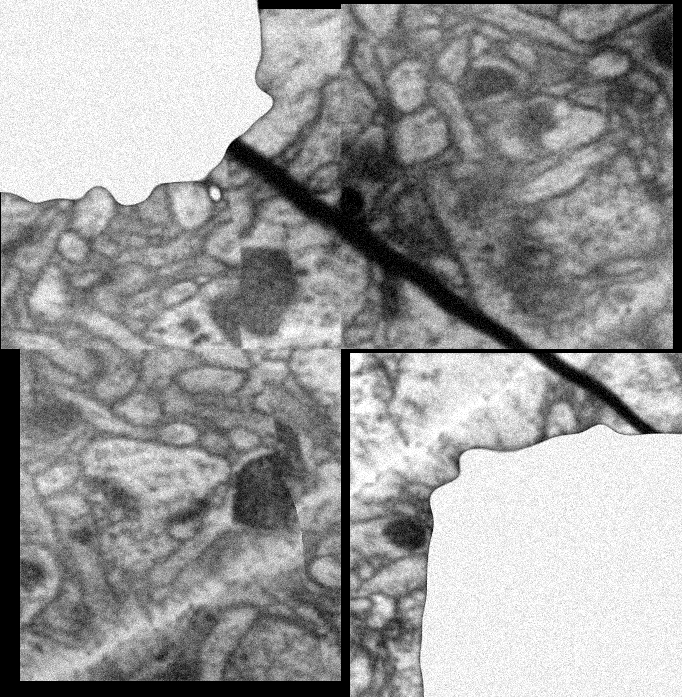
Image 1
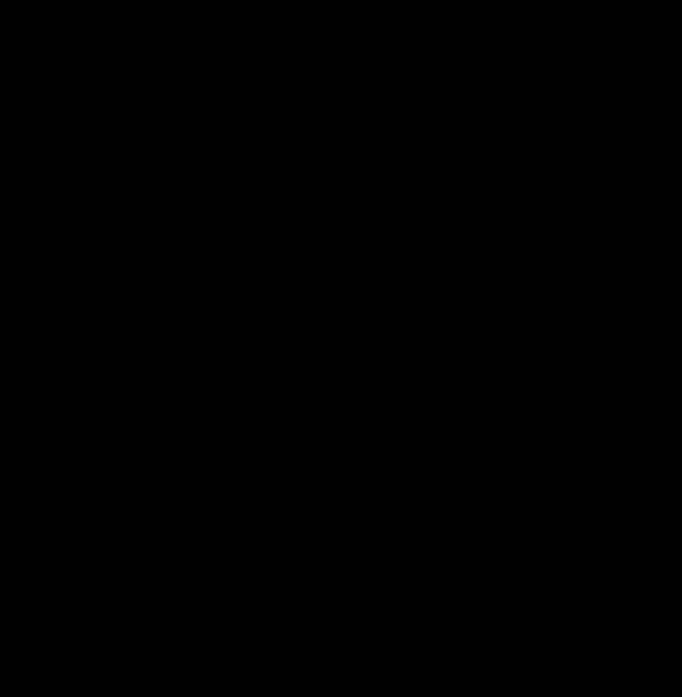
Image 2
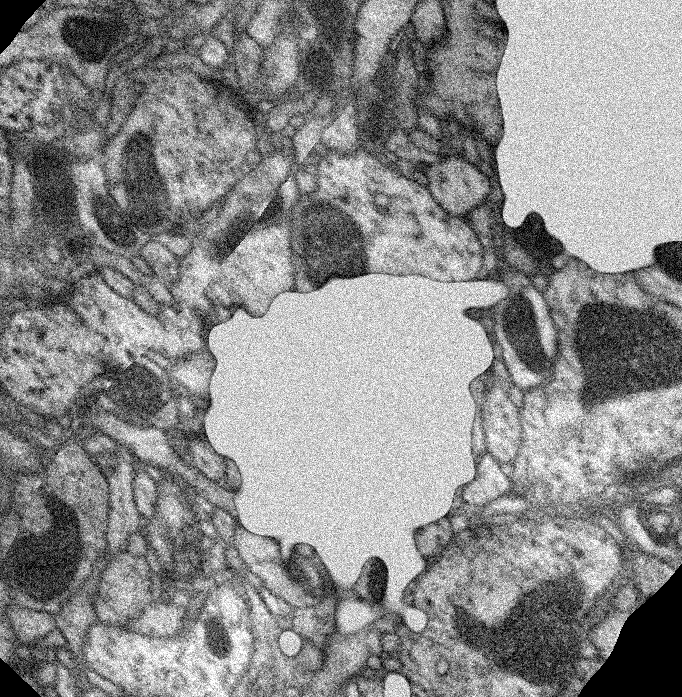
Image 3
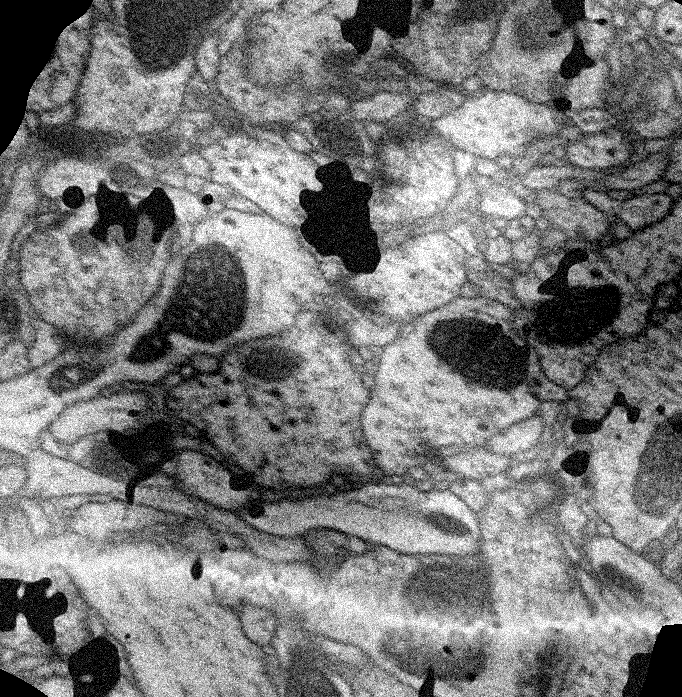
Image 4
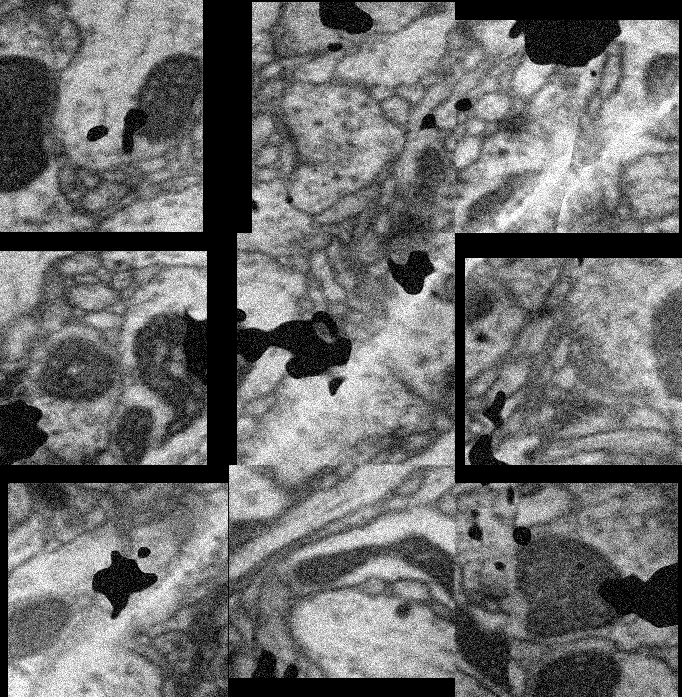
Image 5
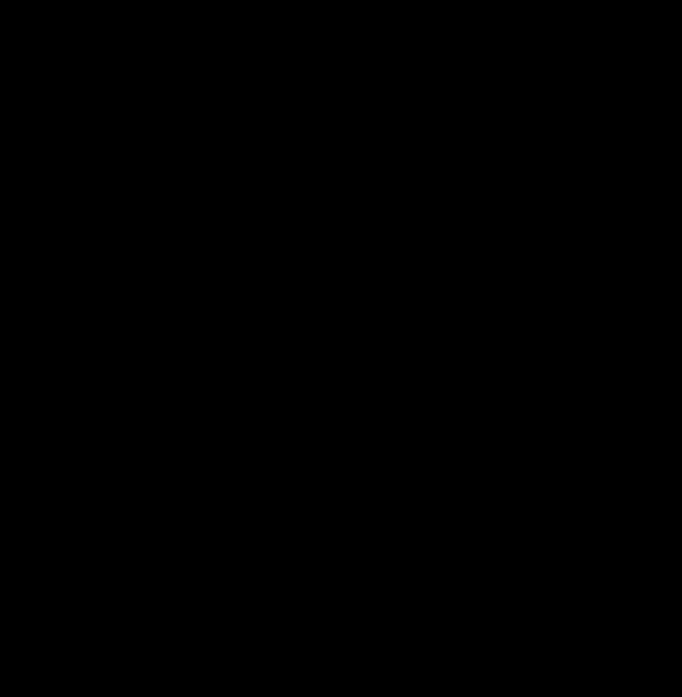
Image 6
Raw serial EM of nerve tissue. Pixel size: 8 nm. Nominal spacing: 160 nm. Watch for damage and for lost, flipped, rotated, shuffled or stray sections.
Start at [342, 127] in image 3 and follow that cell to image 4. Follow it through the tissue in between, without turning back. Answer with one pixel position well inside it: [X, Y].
[120, 411]

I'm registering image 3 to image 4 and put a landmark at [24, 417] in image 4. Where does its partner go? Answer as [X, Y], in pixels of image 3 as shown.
[296, 32]

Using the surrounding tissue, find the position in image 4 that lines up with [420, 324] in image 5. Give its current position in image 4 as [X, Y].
[421, 383]

